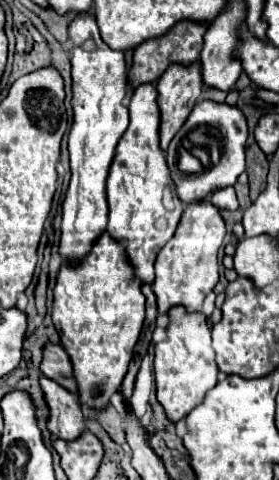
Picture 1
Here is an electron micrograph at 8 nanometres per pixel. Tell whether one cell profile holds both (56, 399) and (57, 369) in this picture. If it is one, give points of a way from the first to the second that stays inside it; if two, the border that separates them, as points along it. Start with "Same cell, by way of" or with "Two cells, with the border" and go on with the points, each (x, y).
Two cells, with the border (42, 375), (54, 380), (57, 384), (71, 392), (76, 391)

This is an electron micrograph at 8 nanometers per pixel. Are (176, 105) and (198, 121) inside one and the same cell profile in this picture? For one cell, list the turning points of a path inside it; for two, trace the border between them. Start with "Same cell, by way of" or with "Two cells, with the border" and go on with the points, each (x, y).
Two cells, with the border (165, 154), (171, 140), (181, 130), (187, 118), (191, 115), (195, 104), (202, 98)

